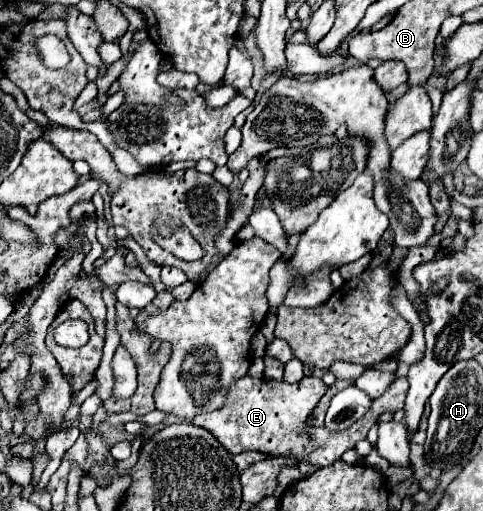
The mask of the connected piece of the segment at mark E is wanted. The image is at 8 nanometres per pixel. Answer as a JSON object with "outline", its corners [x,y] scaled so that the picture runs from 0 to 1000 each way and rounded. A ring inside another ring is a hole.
{"outline":[[[503,736],[487,755],[478,755],[462,798],[445,806],[412,810],[412,818],[395,822],[395,830],[412,830],[437,841],[437,849],[445,849],[445,857],[453,857],[453,865],[466,869],[466,877],[478,888],[532,881],[532,885],[553,885],[561,892],[607,892],[619,896],[619,904],[644,904],[669,916],[669,912],[685,912],[694,900],[702,900],[702,888],[710,888],[714,881],[731,877],[743,861],[752,861],[764,838],[772,834],[772,826],[781,826],[781,818],[793,806],[801,802],[822,806],[834,798],[834,783],[843,771],[843,740],[822,740],[797,763],[793,775],[768,787],[768,798],[747,818],[747,826],[735,826],[723,841],[710,845],[681,845],[677,838],[636,841],[631,822],[656,795],[656,787],[677,759],[669,744],[652,736],[631,736],[611,751],[553,744],[553,740],[528,744],[520,736]]]}

